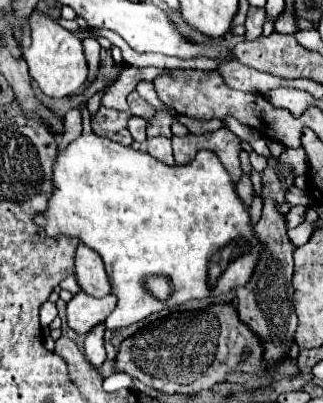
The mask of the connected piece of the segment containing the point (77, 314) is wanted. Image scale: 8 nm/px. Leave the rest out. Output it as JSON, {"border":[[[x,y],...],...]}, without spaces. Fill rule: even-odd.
{"border":[[[78,292],[70,302],[66,310],[66,324],[76,334],[86,334],[96,324],[104,322],[104,318],[114,310],[116,298],[112,294],[104,298],[88,296],[86,292]]]}

